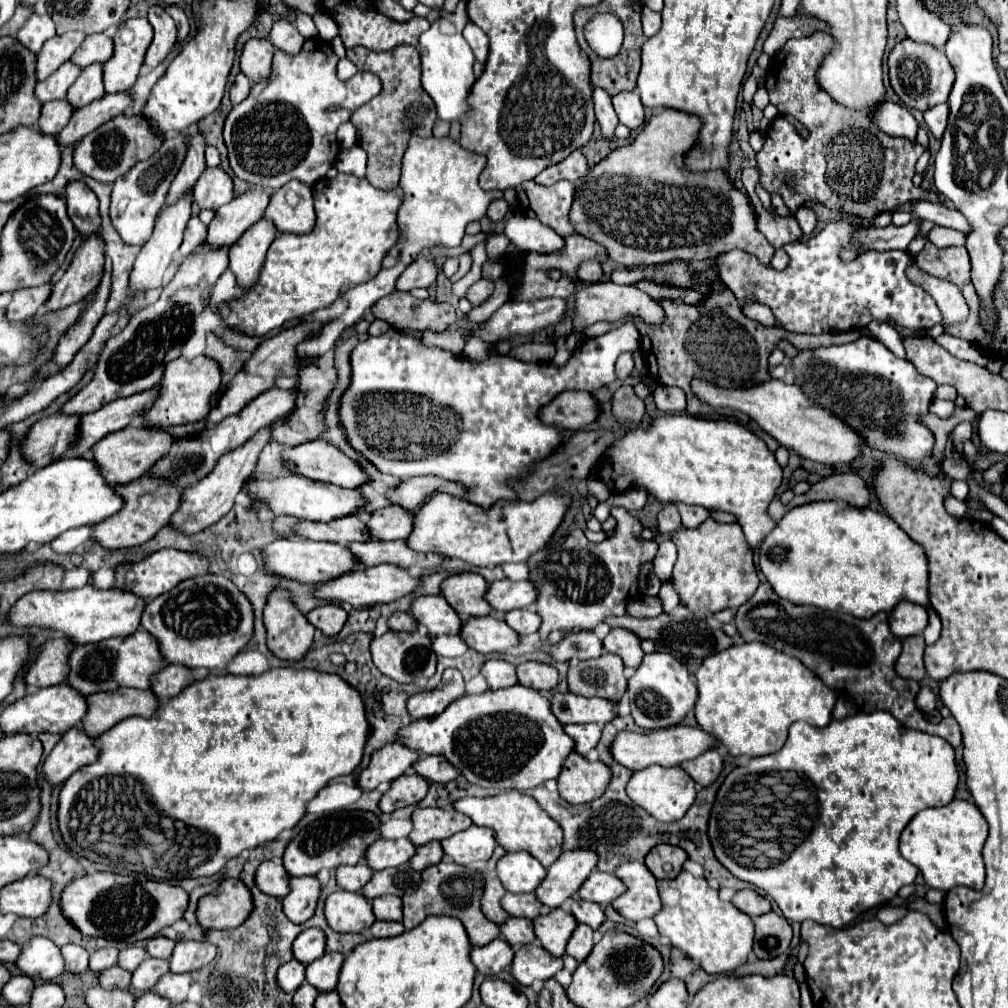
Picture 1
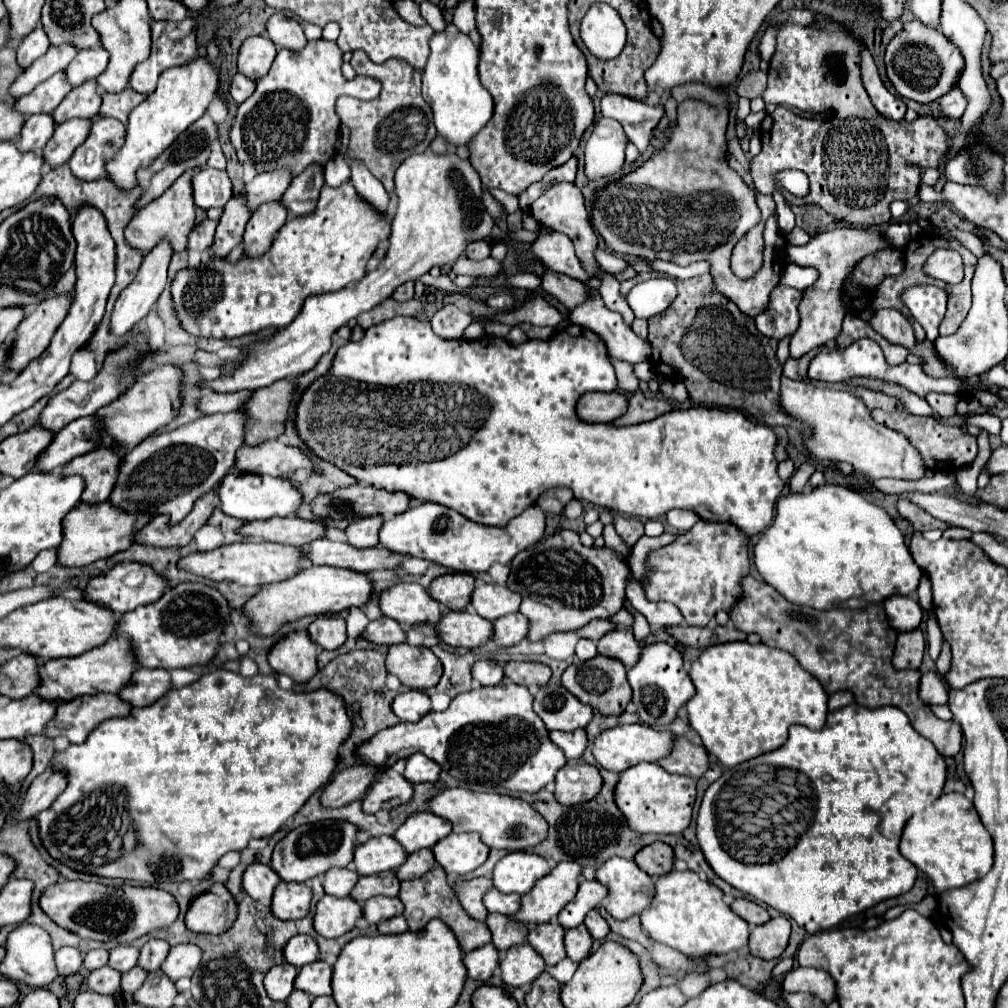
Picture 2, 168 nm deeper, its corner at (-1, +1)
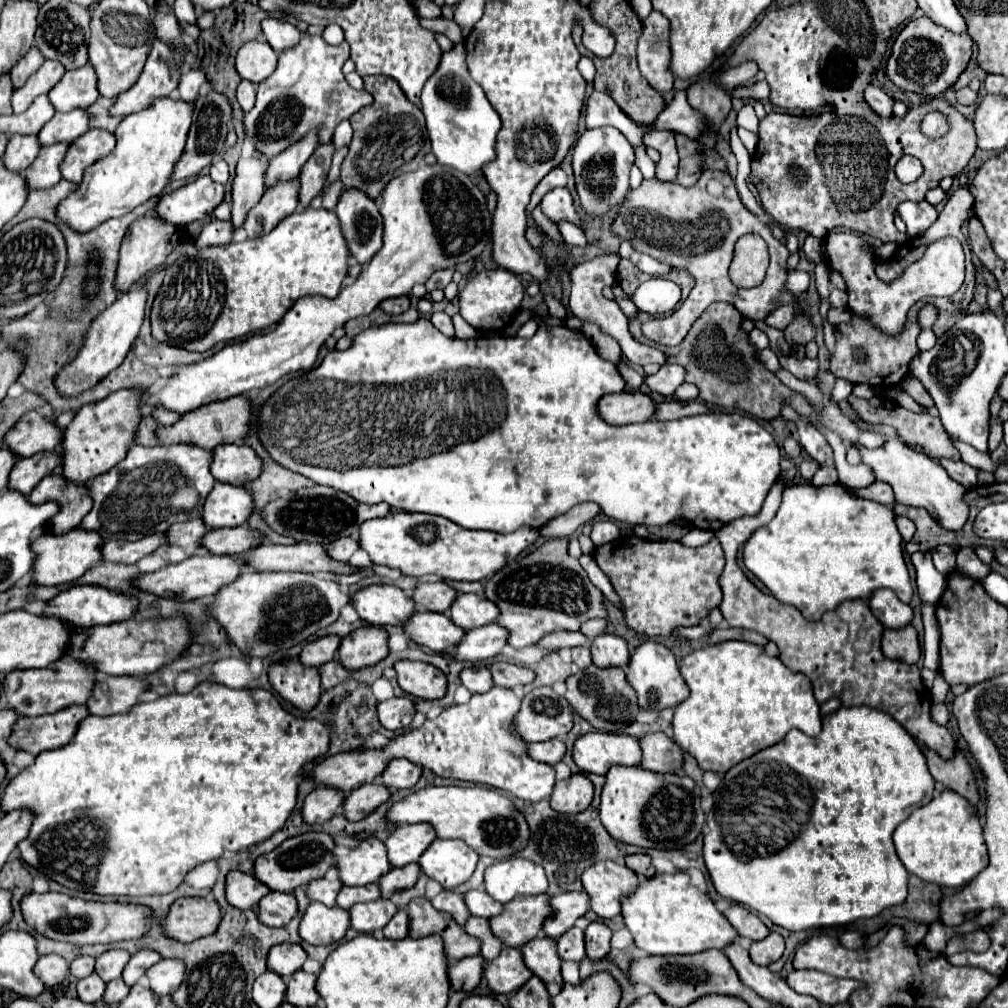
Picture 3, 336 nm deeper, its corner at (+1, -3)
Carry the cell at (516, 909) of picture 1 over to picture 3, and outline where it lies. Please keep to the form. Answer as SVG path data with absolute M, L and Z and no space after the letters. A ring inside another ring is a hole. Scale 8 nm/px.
M470 890L466 892L464 898L470 914L498 914L504 908L492 896L488 896L488 892L480 892L480 890Z

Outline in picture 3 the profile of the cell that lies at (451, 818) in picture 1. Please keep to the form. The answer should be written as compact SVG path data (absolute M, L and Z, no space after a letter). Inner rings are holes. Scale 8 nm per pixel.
M420 822L420 824L398 826L386 840L390 864L394 868L400 868L410 862L418 862L422 852L432 844L434 838L436 832L432 824Z

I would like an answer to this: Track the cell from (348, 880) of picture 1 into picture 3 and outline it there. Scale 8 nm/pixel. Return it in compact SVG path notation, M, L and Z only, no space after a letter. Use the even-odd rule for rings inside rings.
M320 878L320 880L314 880L308 884L308 896L314 902L322 902L326 906L336 906L336 896L338 896L340 888L342 888L340 880Z

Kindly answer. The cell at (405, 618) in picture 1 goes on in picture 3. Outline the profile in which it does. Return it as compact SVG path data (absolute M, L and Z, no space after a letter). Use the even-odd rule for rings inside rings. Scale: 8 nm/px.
M362 626L340 644L340 662L346 668L372 666L388 656L388 632L384 626Z

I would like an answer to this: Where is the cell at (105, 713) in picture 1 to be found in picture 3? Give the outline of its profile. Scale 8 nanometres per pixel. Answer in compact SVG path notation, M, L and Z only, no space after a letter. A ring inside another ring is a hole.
M68 706L64 710L46 716L36 716L36 718L22 716L14 726L10 744L14 744L20 738L32 738L34 742L30 750L36 754L44 750L62 748L70 744L80 720L84 720L88 714L90 712L86 706Z

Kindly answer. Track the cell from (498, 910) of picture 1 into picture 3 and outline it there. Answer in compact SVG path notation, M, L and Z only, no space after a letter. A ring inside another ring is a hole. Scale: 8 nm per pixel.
M442 890L434 900L432 900L434 908L450 912L454 916L454 920L462 926L466 924L466 920L470 918L470 912L466 910L466 902L464 902L464 894L452 892L452 890Z

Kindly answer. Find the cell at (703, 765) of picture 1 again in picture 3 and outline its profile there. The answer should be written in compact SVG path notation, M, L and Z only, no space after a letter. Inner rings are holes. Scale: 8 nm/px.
M656 732L640 738L640 746L644 754L640 766L646 770L674 774L680 772L680 768L684 766L682 748L678 748L678 744L674 744L674 740L664 732Z

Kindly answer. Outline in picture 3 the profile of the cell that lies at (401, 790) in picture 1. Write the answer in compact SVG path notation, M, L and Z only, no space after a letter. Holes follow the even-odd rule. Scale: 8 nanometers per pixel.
M382 782L362 784L354 788L344 802L344 814L348 820L362 820L372 814L380 804L390 800L390 790Z

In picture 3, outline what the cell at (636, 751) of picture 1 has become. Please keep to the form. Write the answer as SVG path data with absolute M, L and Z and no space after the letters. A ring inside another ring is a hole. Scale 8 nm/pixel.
M590 732L576 740L572 756L582 772L606 776L606 772L616 764L638 766L642 748L638 746L636 736Z

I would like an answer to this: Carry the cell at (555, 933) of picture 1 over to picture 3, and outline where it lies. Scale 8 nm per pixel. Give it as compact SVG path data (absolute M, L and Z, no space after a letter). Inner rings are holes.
M538 936L522 946L522 956L526 966L542 980L542 982L558 982L562 984L560 976L560 956L556 952L556 940L548 936Z

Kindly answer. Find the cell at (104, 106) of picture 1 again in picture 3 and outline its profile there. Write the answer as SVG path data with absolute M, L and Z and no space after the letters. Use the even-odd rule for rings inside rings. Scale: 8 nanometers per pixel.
M52 144L40 150L36 160L30 164L30 168L24 170L24 178L30 188L52 188L58 184L60 176L60 162L64 160L68 152L68 144Z

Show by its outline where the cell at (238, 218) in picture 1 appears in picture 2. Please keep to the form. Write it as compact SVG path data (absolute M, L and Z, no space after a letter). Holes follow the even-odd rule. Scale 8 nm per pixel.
M288 168L256 174L256 178L250 184L246 184L246 188L244 188L248 206L254 210L264 202L280 200L282 194L286 192L290 180L292 180L292 172L288 172Z

